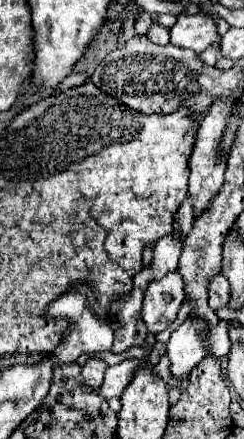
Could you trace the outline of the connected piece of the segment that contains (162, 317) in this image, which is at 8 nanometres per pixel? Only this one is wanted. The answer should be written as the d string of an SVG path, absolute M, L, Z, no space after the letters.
M178 269L168 271L162 279L148 283L144 291L142 319L148 325L148 331L154 335L164 331L170 323L176 321L180 305L186 301L184 279Z

